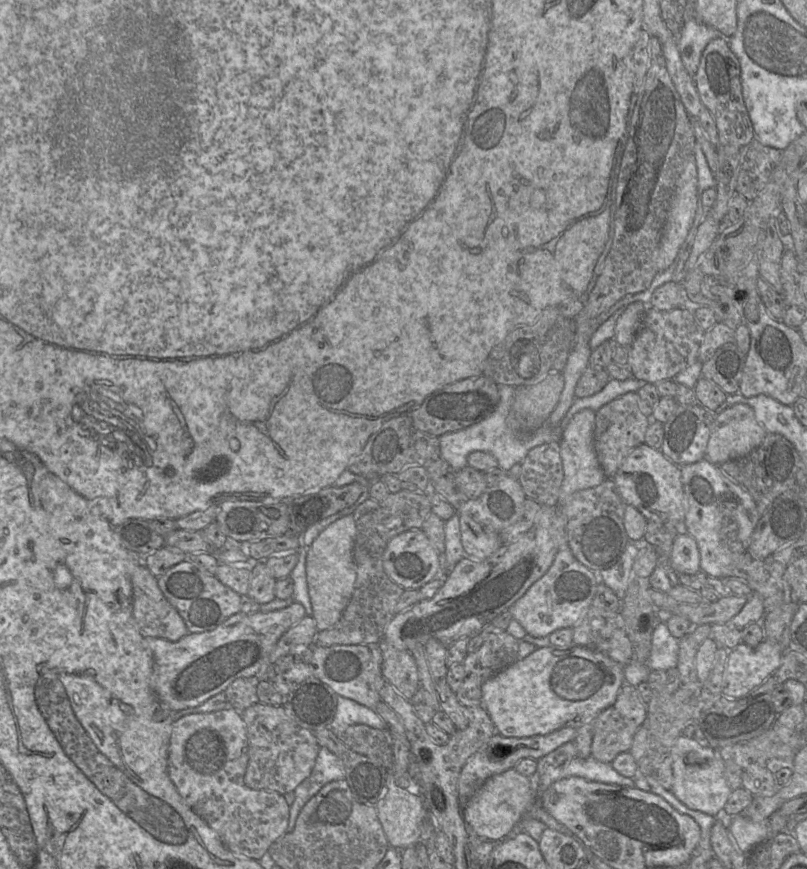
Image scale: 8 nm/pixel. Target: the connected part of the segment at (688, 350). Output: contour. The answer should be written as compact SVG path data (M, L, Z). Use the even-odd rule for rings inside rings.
M692 306L658 311L648 307L633 343L628 346L628 368L632 377L645 383L657 384L674 377L698 361L698 352L704 338L703 330L696 322Z

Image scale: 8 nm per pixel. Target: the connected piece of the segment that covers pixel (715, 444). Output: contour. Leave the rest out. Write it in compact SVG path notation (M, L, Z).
M735 404L717 413L705 458L720 465L746 456L763 442L766 434L750 406Z

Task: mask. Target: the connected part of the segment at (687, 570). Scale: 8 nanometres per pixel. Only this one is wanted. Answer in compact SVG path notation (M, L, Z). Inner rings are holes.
M688 533L674 538L668 559L671 568L678 574L692 575L700 572L699 549L696 541Z

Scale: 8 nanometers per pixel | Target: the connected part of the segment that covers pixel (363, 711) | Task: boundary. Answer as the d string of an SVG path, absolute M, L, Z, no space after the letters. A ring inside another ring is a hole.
M338 696L336 714L330 730L339 737L347 727L354 724L363 724L378 730L388 730L387 724L374 710L351 699Z

